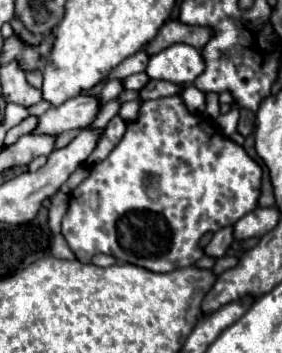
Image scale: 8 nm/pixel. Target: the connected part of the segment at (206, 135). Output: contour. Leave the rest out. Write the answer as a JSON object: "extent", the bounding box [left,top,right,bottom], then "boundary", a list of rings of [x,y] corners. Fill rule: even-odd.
{"extent":[61,97,263,273],"boundary":[[[163,97],[163,99],[141,103],[139,119],[127,125],[127,133],[125,133],[123,141],[111,151],[111,155],[105,161],[93,165],[93,173],[77,189],[73,189],[69,193],[69,209],[63,217],[63,231],[61,233],[81,263],[91,263],[95,253],[105,253],[105,255],[111,253],[117,261],[133,263],[133,265],[151,269],[155,273],[167,273],[167,271],[175,271],[179,267],[189,267],[205,255],[203,249],[199,247],[199,241],[205,233],[213,233],[225,225],[235,225],[243,215],[247,215],[249,211],[253,211],[257,207],[257,199],[261,193],[261,175],[263,175],[259,163],[253,161],[245,153],[245,149],[241,145],[237,145],[233,139],[229,139],[225,135],[221,137],[209,123],[211,121],[205,121],[201,115],[189,113],[189,109],[183,105],[181,97]]]}

